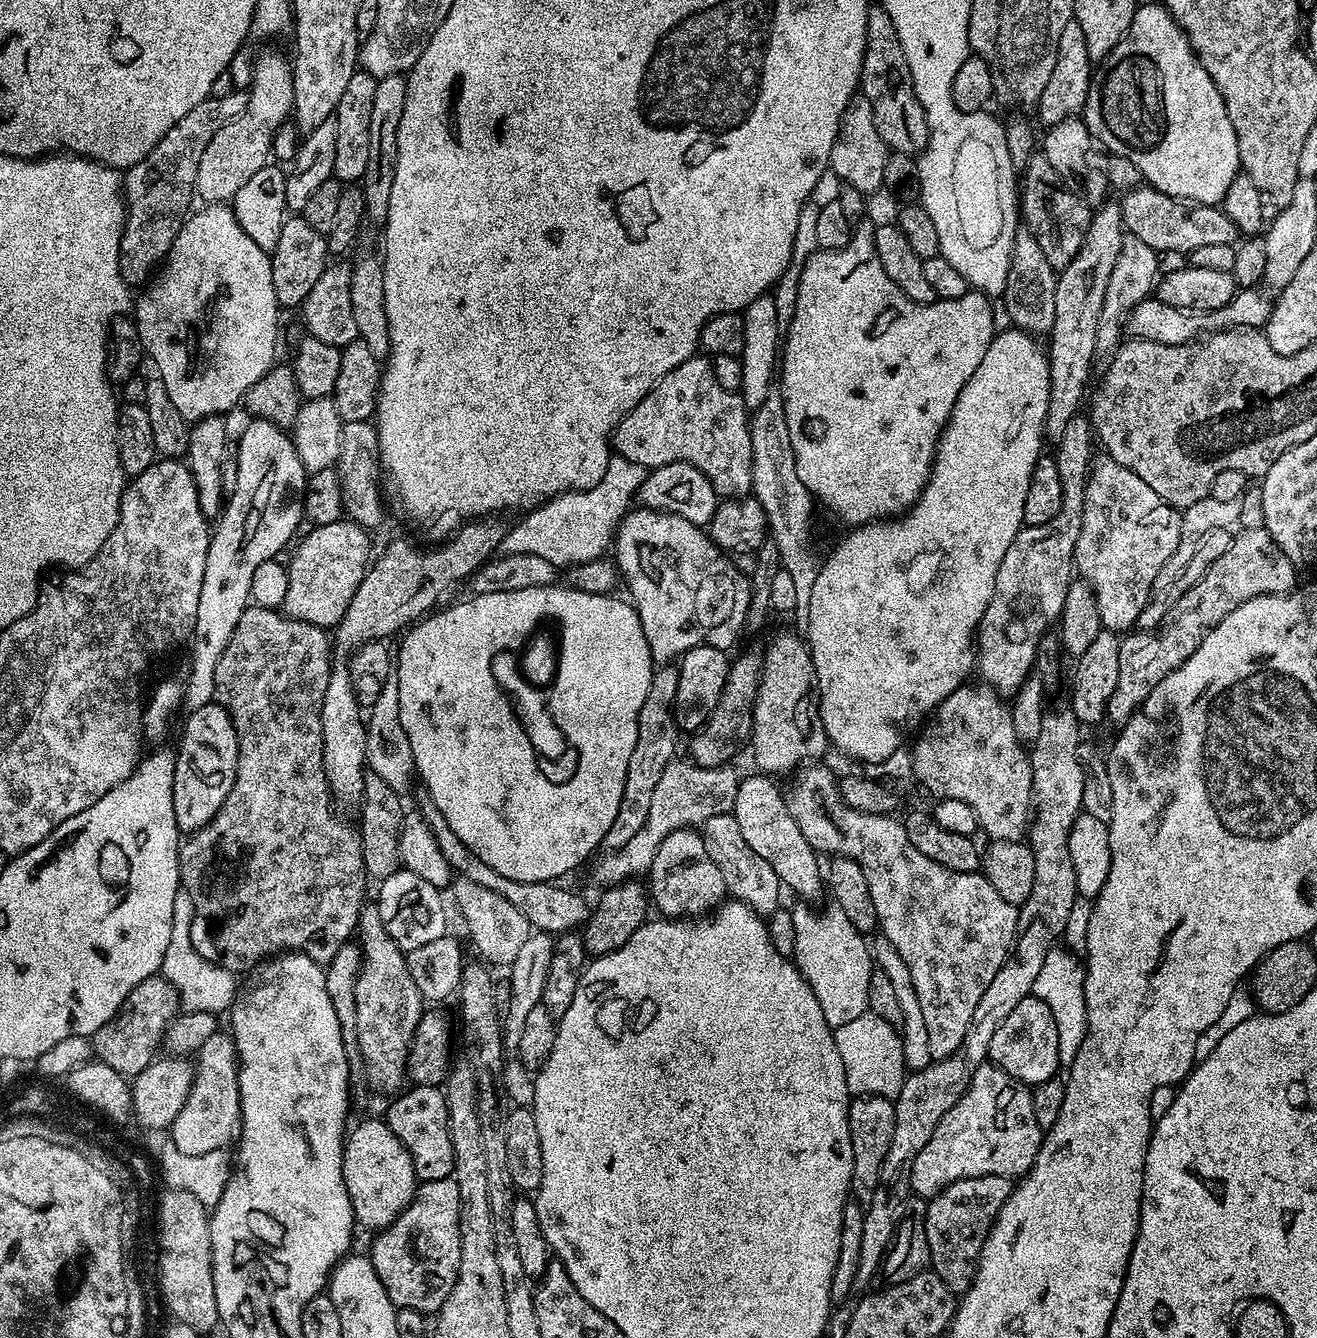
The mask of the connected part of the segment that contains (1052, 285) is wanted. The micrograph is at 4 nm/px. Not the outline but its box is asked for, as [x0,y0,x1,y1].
[1002,230,1057,334]

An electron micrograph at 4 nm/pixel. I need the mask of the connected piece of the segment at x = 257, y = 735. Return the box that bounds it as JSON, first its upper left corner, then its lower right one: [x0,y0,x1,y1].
[180,606,370,974]

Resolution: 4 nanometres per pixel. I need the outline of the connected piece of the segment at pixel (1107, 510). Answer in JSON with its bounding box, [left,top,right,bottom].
[1074,454,1181,634]

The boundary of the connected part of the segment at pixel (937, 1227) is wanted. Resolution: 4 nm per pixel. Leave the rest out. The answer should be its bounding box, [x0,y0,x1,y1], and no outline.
[922,1174,1013,1294]

